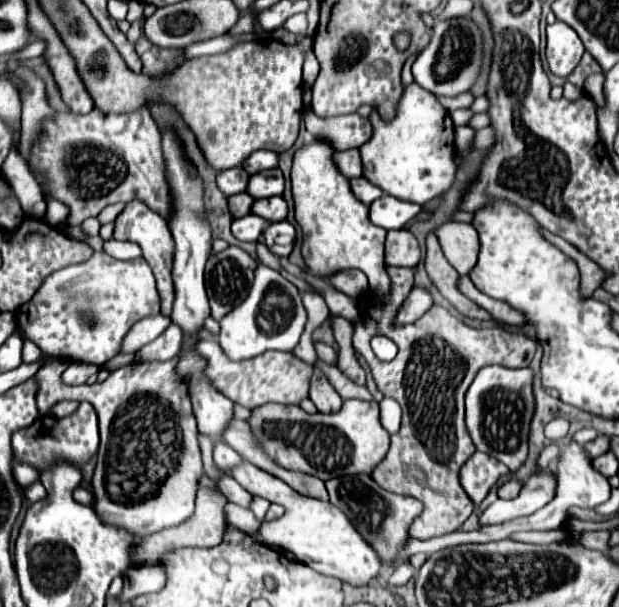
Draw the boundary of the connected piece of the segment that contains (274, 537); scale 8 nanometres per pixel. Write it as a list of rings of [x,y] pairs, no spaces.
[[[242,462],[236,470],[232,470],[232,478],[244,486],[252,496],[266,498],[274,504],[282,504],[286,514],[274,522],[262,522],[256,534],[250,534],[256,542],[266,546],[278,546],[296,556],[296,560],[304,562],[312,570],[348,582],[352,586],[366,586],[376,578],[382,570],[382,558],[378,552],[360,536],[360,532],[350,524],[350,520],[330,502],[322,502],[316,498],[308,498],[292,490],[280,478],[266,474],[264,470],[252,466],[250,462]]]

